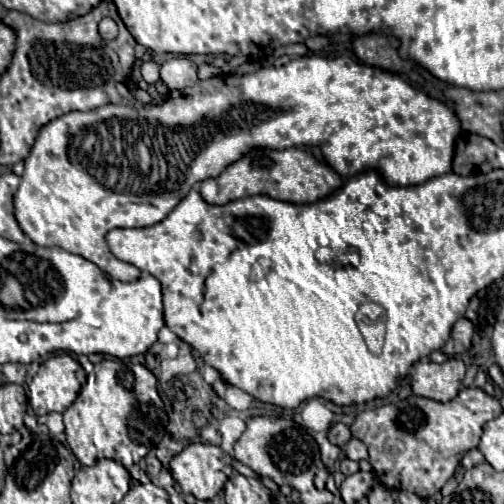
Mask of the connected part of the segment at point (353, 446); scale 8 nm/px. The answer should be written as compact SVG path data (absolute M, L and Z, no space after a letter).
M354 437L344 445L344 453L346 453L346 457L352 459L352 461L368 459L368 449L366 449L366 445L364 445L362 441L354 439Z

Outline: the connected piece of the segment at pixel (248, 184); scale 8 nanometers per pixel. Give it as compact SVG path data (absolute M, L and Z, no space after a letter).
M288 147L282 151L268 149L252 149L240 161L228 165L222 175L214 179L202 181L200 193L204 201L212 205L226 205L228 201L252 197L252 195L268 195L286 203L314 203L334 193L344 185L342 177L328 165L316 161L310 153L300 147Z

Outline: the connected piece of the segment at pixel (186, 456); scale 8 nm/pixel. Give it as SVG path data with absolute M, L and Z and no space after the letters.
M190 443L182 453L172 457L170 471L182 493L210 501L224 487L226 475L222 473L222 469L232 461L233 458L220 449L220 446Z

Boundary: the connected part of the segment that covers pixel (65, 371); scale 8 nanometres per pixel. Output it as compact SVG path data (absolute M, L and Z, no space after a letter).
M54 355L44 361L28 385L28 401L36 415L66 411L78 397L86 373L70 355Z

